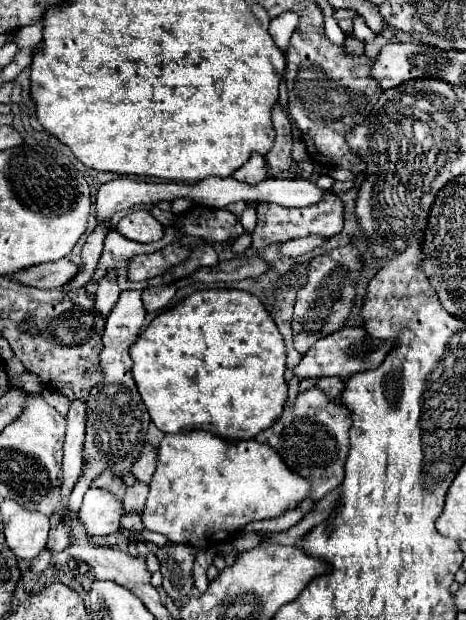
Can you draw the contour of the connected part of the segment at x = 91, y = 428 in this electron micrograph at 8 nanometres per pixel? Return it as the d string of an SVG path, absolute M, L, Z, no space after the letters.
M127 289L121 291L119 301L111 309L103 333L103 351L101 351L101 369L103 369L103 381L99 381L87 399L87 435L85 435L85 451L83 451L83 473L87 479L83 483L89 483L105 469L111 469L115 475L123 475L131 471L133 463L139 459L147 427L151 423L149 413L141 401L141 395L135 387L133 375L131 375L131 357L129 347L139 337L139 331L145 321L145 307L141 303L141 291L139 289Z

